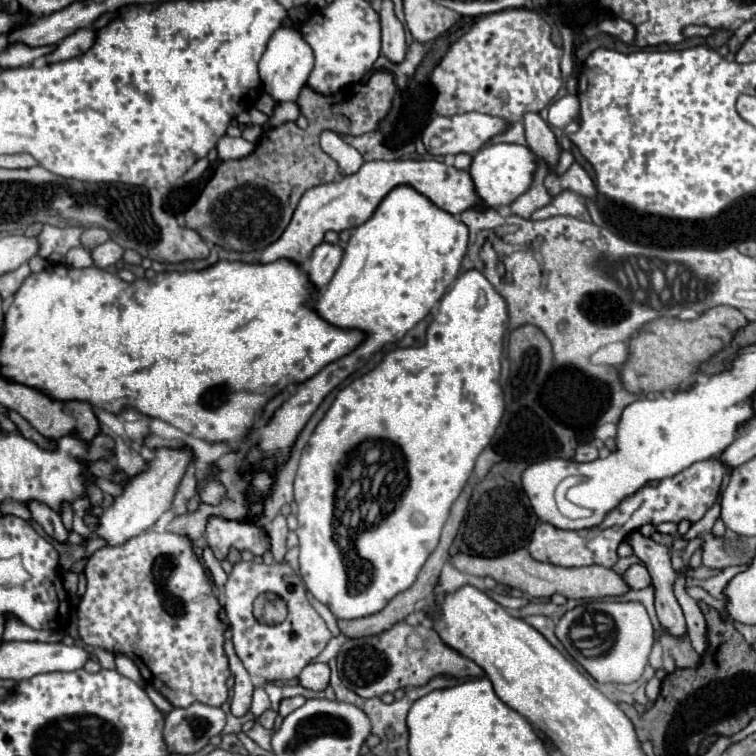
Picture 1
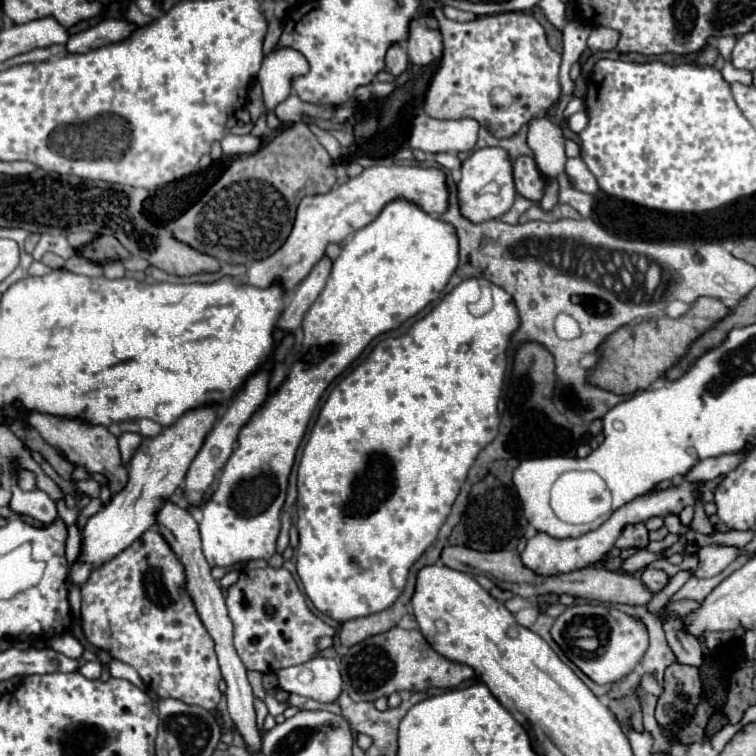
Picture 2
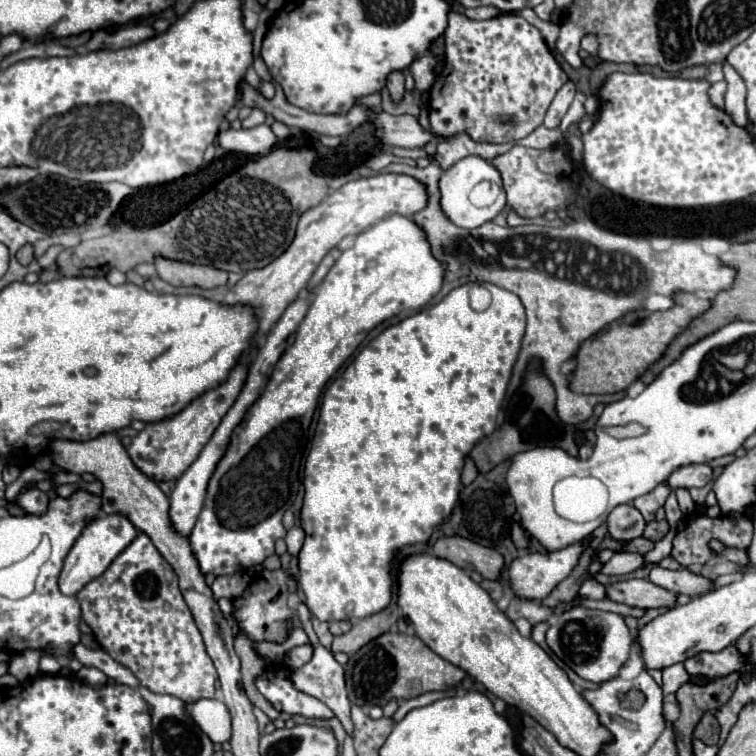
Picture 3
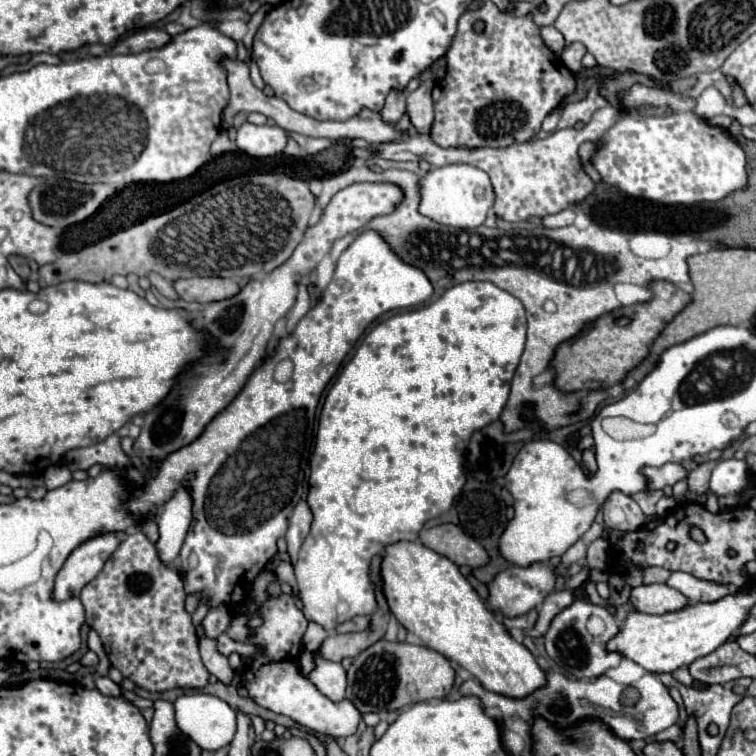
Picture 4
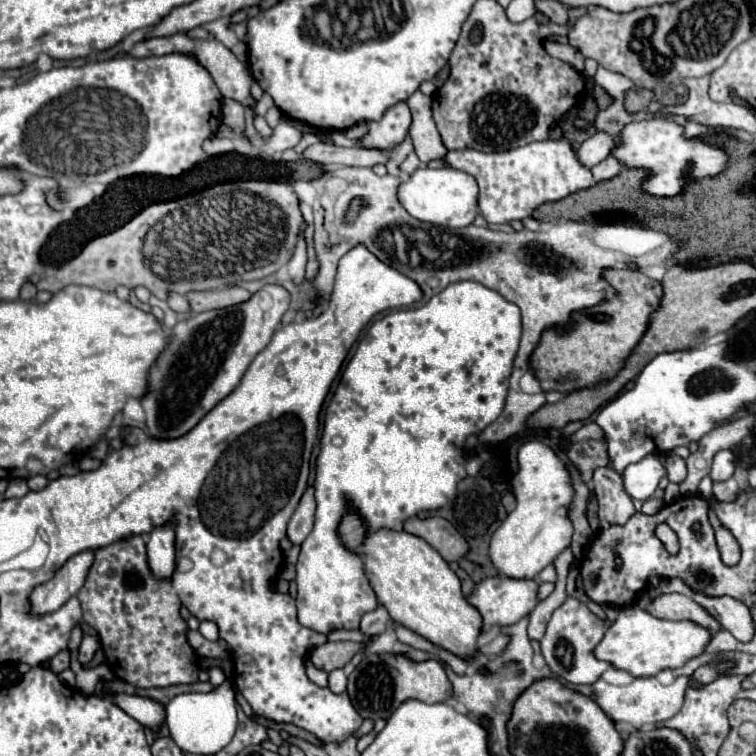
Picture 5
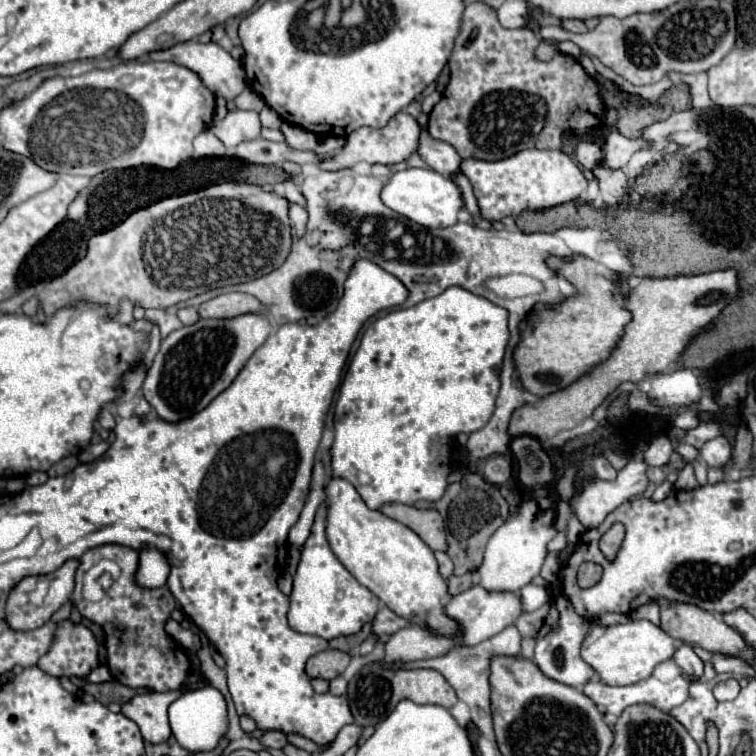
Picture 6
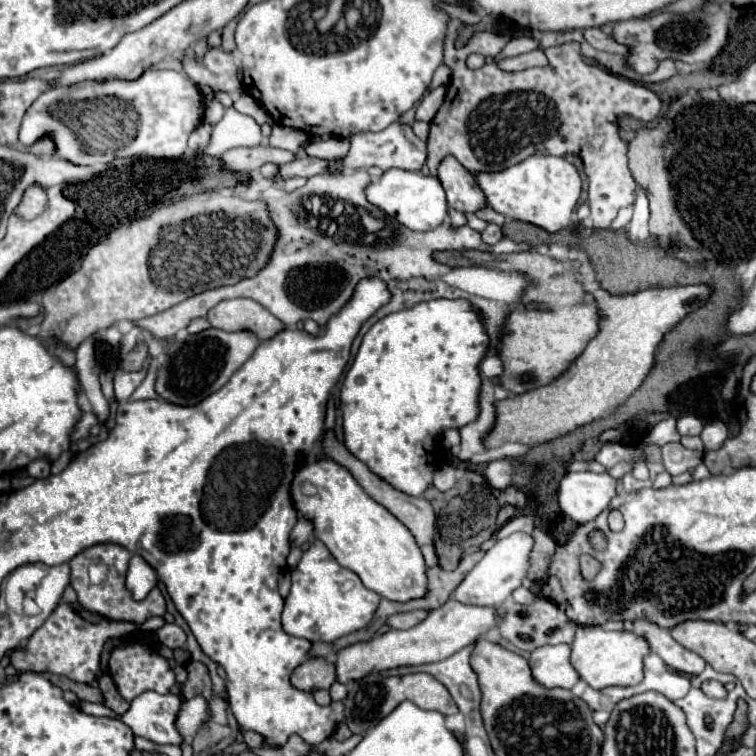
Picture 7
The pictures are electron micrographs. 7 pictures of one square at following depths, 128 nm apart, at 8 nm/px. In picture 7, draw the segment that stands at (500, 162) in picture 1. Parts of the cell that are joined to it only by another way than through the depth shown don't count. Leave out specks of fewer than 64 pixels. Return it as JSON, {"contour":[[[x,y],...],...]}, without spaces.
{"contour":[[[390,168],[388,172],[382,174],[378,182],[372,182],[366,188],[366,196],[368,202],[376,204],[380,210],[388,212],[388,216],[400,220],[400,224],[412,230],[434,230],[446,220],[448,214],[448,200],[442,182],[434,176],[424,176],[420,172]]]}

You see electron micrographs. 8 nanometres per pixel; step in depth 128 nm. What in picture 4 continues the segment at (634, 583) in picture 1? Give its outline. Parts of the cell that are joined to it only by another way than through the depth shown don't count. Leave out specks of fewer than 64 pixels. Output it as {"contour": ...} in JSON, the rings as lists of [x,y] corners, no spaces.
{"contour":[[[672,572],[672,576],[666,580],[670,588],[676,588],[682,592],[690,602],[696,600],[720,600],[720,596],[726,596],[730,590],[724,584],[700,580],[688,572]]]}

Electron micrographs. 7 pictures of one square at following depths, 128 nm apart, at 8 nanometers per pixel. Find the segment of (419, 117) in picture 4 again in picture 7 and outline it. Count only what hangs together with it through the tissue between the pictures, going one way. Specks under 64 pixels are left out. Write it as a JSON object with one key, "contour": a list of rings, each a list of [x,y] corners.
{"contour":[[[446,156],[438,164],[438,178],[444,184],[450,208],[466,214],[486,206],[484,194],[476,188],[476,180],[472,180],[472,174],[454,156]]]}

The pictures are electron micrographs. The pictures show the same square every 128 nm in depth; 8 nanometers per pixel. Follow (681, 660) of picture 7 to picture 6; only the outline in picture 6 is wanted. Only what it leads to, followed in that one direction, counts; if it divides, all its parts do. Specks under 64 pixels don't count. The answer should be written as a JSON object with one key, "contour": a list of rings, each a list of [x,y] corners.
{"contour":[[[650,602],[650,604],[644,604],[644,606],[640,606],[638,610],[634,610],[630,616],[634,618],[634,620],[642,620],[642,618],[646,618],[646,620],[650,620],[650,622],[654,622],[654,624],[660,624],[660,614],[658,614],[658,604],[656,602]]]}

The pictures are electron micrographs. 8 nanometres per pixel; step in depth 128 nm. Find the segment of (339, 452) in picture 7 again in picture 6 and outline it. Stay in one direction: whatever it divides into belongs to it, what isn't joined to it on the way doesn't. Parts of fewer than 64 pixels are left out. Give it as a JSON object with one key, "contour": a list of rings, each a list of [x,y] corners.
{"contour":[[[386,504],[382,506],[382,514],[414,530],[432,550],[448,550],[444,520],[436,510],[416,510],[414,506]]]}

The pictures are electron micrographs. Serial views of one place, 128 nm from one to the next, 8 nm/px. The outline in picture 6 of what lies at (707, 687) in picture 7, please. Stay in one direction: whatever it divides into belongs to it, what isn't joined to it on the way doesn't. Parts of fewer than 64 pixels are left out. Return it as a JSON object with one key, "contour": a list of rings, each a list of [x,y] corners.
{"contour":[[[736,678],[724,680],[714,688],[714,696],[718,700],[734,700],[738,696],[738,692],[740,692],[740,682]]]}

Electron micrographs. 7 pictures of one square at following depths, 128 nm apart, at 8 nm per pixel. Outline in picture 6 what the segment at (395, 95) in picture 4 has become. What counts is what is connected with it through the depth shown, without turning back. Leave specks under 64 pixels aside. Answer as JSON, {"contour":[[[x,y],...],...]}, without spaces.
{"contour":[[[400,110],[396,116],[390,118],[390,122],[384,128],[370,128],[370,126],[362,126],[358,130],[354,130],[348,136],[348,142],[342,150],[336,150],[332,156],[322,160],[322,168],[324,170],[340,170],[340,168],[350,168],[358,162],[368,162],[368,164],[398,164],[402,160],[408,160],[408,156],[412,152],[416,152],[416,144],[418,144],[418,136],[420,136],[420,126],[416,122],[416,118],[412,118],[406,110]]]}

